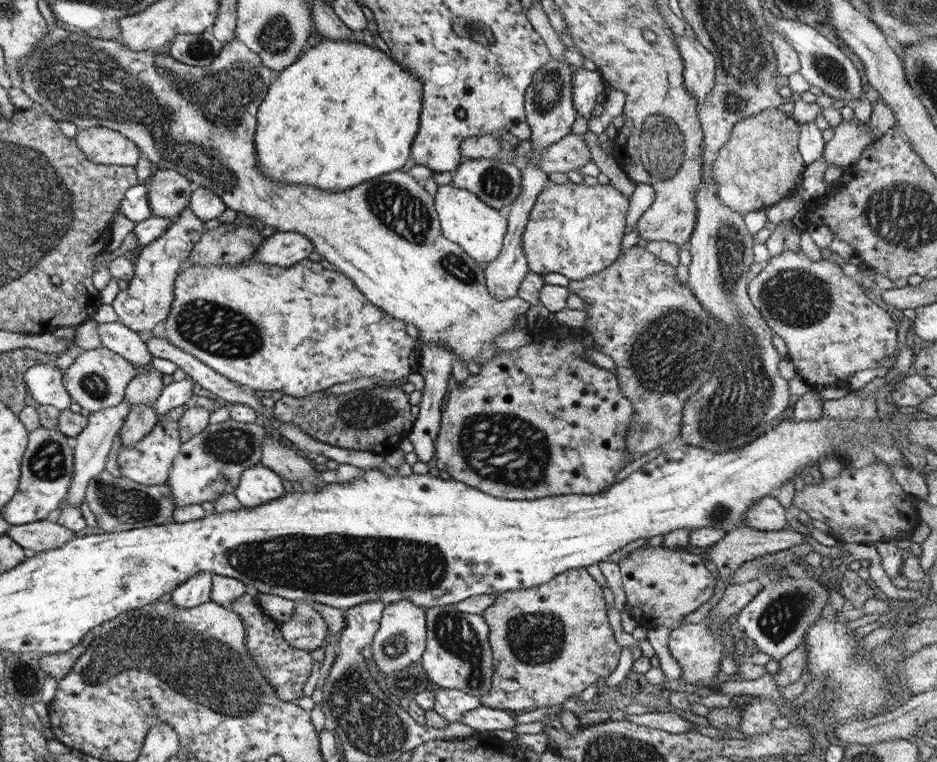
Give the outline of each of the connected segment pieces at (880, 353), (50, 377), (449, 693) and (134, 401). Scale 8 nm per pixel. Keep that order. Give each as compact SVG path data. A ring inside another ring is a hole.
M786 249L779 256L770 258L761 272L754 275L753 279L748 283L747 292L752 304L761 312L771 330L784 339L788 348L786 357L792 360L792 364L796 366L798 376L802 377L810 387L822 390L829 386L840 386L842 382L849 382L848 380L850 380L856 372L868 370L868 368L878 368L880 362L884 362L886 358L890 358L890 356L896 354L896 346L898 346L898 341L896 340L898 325L892 319L890 311L884 310L867 296L863 288L864 282L866 283L867 280L860 277L852 278L846 276L840 266L839 260L832 262L829 259L822 258L820 261L812 261L810 258L806 257L802 251L794 253Z
M34 364L24 372L27 389L40 404L51 404L60 411L73 401L63 384L64 370L48 364Z
M440 687L434 690L435 703L432 708L442 719L450 723L461 723L467 711L481 705L480 698L461 690Z
M151 365L147 370L140 370L126 388L126 398L130 401L130 406L154 404L165 388L164 376L162 372L154 369Z

